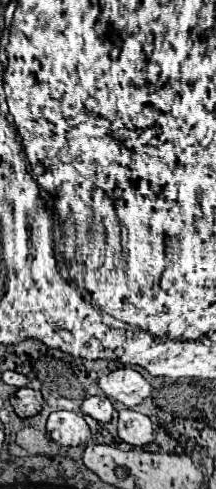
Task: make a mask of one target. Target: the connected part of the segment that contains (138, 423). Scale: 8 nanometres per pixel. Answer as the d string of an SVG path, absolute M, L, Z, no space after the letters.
M133 409L119 411L119 423L117 425L119 425L119 439L129 443L129 445L143 447L155 439L153 425L151 425L149 417L143 413L137 413Z

